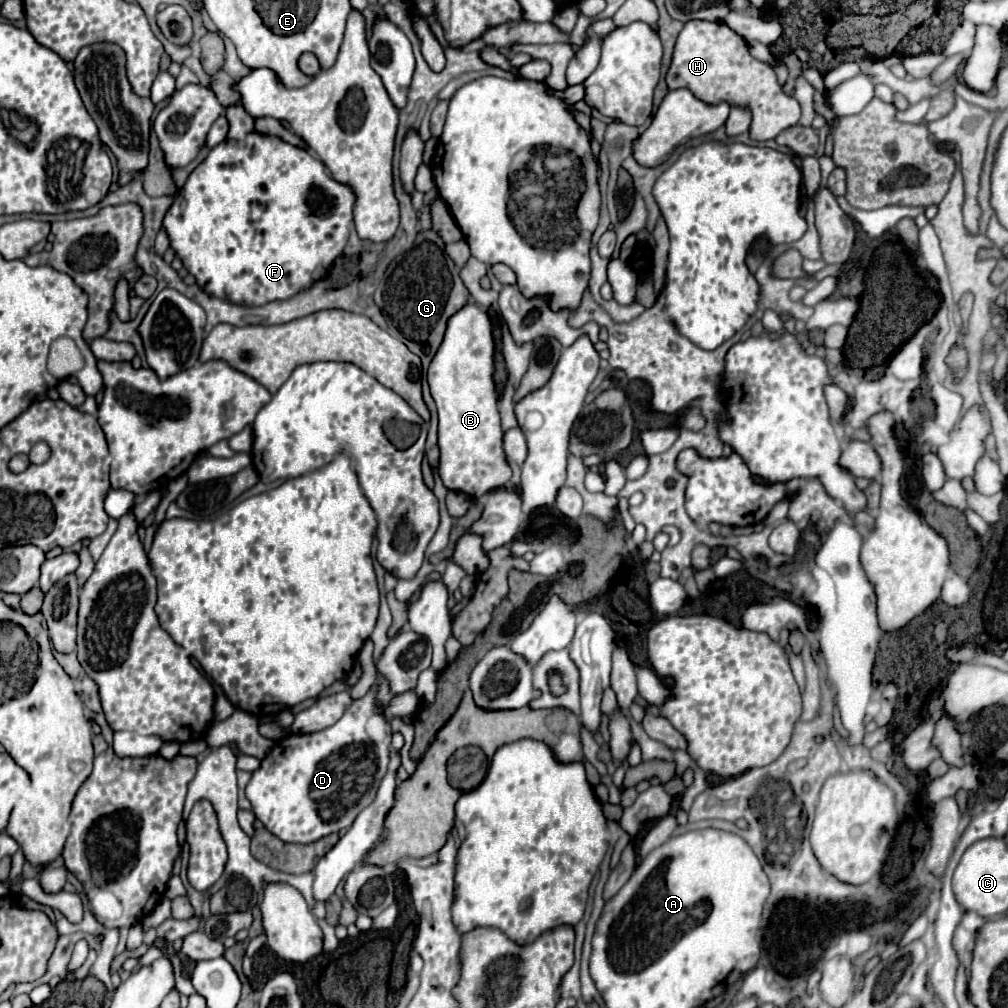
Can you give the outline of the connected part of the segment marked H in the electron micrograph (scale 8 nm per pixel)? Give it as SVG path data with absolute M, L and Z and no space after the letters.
M690 20L684 24L674 46L666 84L668 90L688 88L704 104L726 102L750 110L750 138L758 142L776 138L782 130L796 126L800 120L800 104L782 92L776 72L768 64L752 58L746 40L724 22Z

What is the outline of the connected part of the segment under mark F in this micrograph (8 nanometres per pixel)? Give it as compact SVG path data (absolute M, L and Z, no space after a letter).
M250 132L240 142L226 138L218 146L210 148L208 156L192 170L186 184L176 194L172 206L166 210L164 220L162 220L162 228L166 230L166 234L170 238L170 248L176 252L176 256L180 256L184 268L196 278L196 284L204 292L208 292L208 294L212 294L212 296L216 296L220 300L226 300L230 304L264 306L264 304L274 302L274 300L290 300L298 292L312 288L316 284L316 280L322 280L328 274L330 266L336 262L336 258L342 256L344 246L348 242L350 226L352 226L352 218L354 218L354 202L356 202L356 196L354 196L352 188L348 184L342 184L342 182L334 180L332 174L328 172L326 164L322 160L318 160L316 156L312 156L308 150L292 146L292 144L280 140L278 136Z

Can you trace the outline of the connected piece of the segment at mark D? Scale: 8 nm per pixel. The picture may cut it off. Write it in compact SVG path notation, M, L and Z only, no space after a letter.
M368 692L366 696L354 700L354 704L344 712L344 716L342 716L336 724L332 724L330 728L324 728L324 730L314 732L314 734L290 734L290 736L286 736L286 738L282 738L282 740L278 740L278 742L274 744L274 748L270 750L270 754L260 762L260 768L252 772L252 780L250 780L248 786L246 786L246 798L248 798L250 804L252 804L252 812L254 812L256 818L266 826L266 830L270 830L274 836L278 836L278 838L284 840L284 842L312 844L312 842L316 842L316 840L320 840L320 838L324 838L324 836L328 836L328 834L332 834L332 832L344 832L346 828L352 826L354 818L356 818L368 804L372 804L372 800L376 800L376 792L378 792L378 788L380 788L380 782L382 782L382 778L384 778L386 772L388 772L388 764L374 762L374 758L376 758L376 760L386 760L386 758L388 758L388 744L390 744L388 736L384 736L382 742L374 742L374 740L370 738L370 734L366 732L366 724L368 724L368 720L370 720L370 716L380 714L380 712L382 712L382 710L376 706L376 694L374 694L374 692Z

